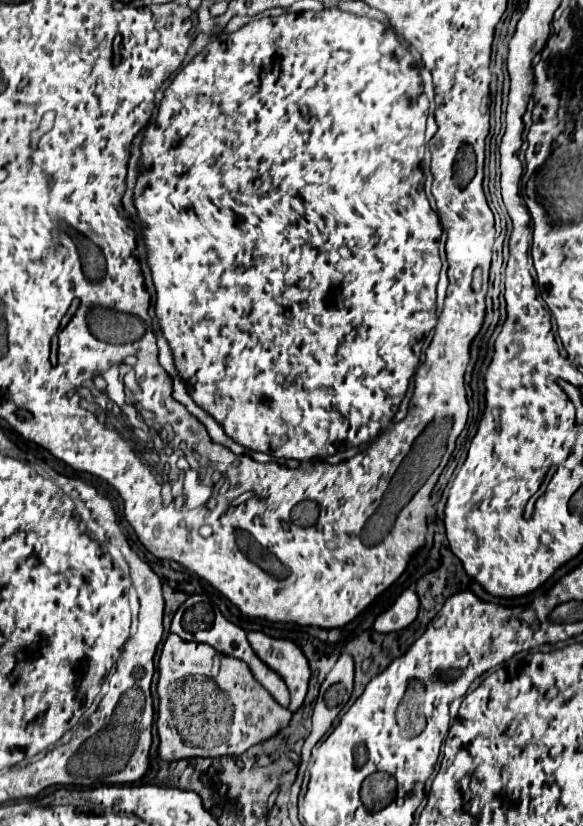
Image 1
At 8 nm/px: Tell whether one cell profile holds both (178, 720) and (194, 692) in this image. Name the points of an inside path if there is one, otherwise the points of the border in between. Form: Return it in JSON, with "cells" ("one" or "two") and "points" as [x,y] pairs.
{"cells":"one","points":[[178,714]]}

